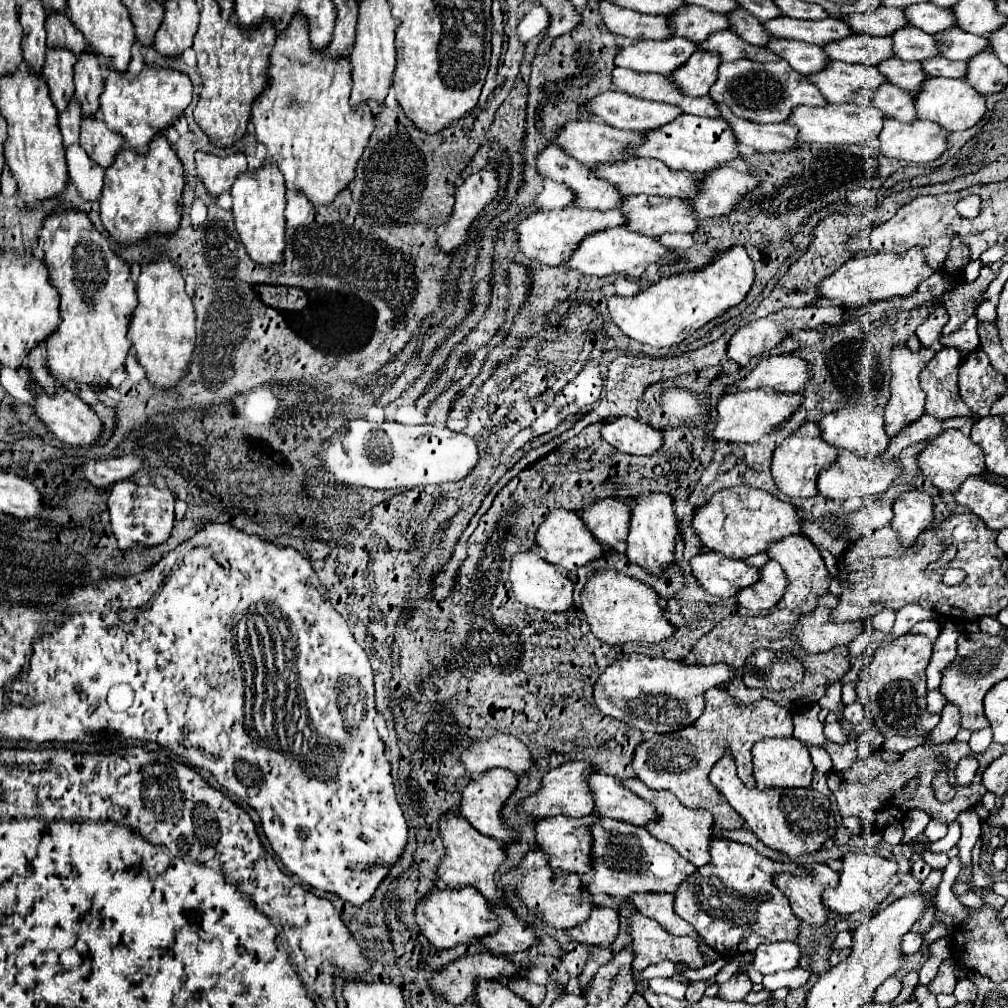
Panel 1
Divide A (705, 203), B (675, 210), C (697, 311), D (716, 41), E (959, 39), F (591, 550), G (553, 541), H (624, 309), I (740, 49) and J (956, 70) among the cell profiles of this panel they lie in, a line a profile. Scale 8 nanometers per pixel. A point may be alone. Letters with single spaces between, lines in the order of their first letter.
A
B
C H
D I
E
F G
J

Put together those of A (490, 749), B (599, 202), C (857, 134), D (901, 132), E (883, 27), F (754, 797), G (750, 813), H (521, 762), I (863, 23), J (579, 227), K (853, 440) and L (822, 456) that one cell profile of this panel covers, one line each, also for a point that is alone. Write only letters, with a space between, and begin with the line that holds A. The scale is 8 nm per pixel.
A H
B
C
D
E I
F G
J
K
L

